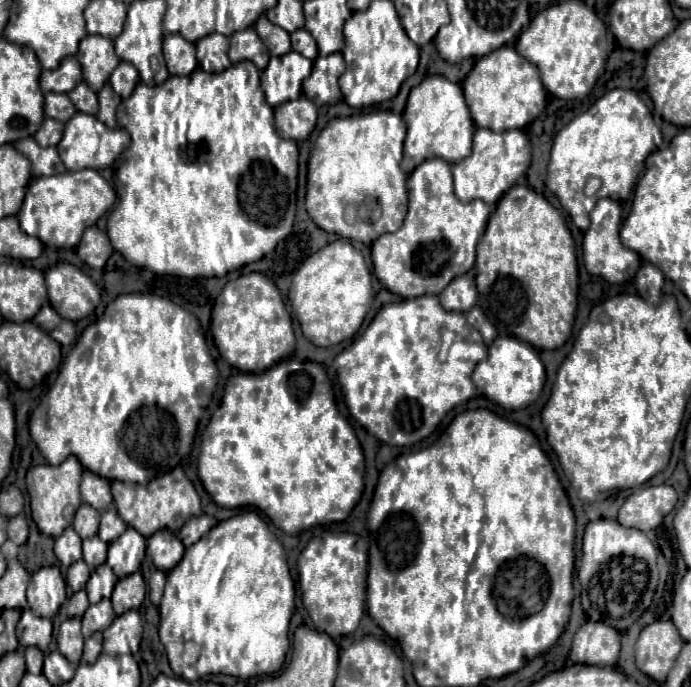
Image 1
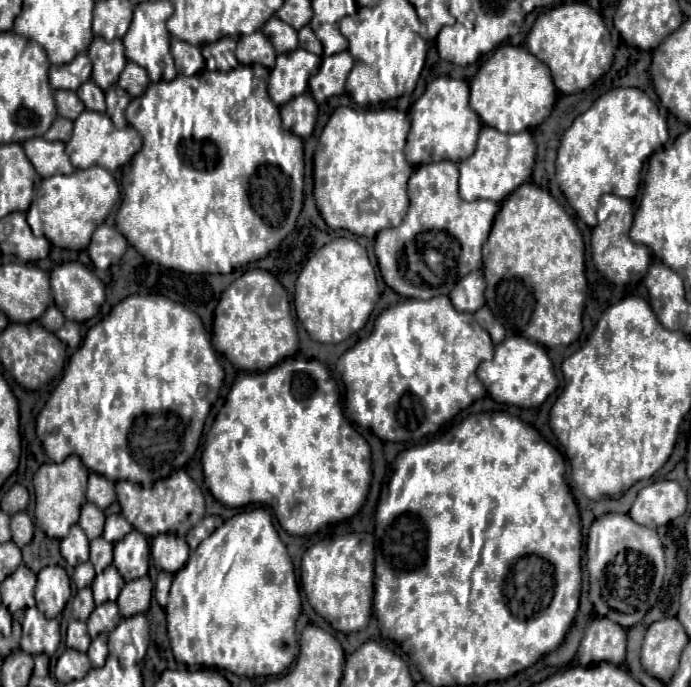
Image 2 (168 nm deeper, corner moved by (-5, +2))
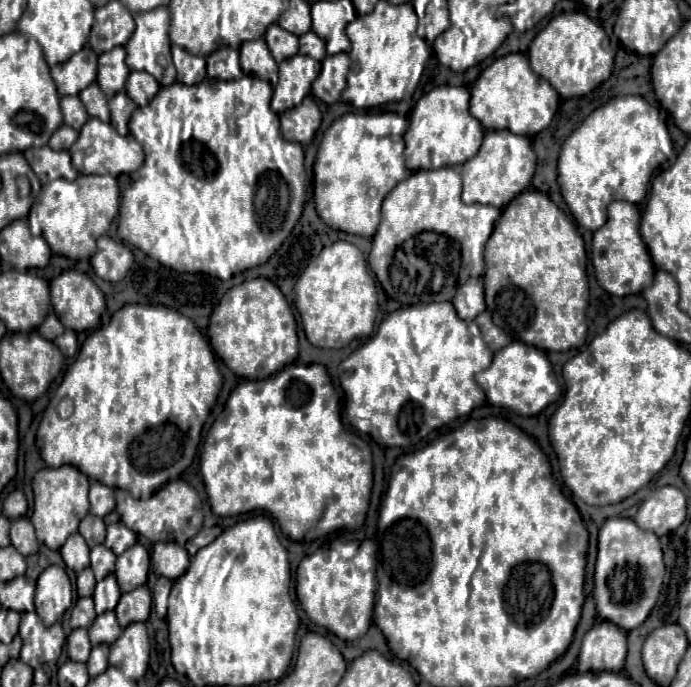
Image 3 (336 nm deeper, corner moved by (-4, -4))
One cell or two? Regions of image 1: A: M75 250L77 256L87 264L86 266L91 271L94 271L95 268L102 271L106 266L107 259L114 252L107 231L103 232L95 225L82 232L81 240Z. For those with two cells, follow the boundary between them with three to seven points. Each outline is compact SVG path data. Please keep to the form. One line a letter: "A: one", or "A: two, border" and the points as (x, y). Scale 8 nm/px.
A: one

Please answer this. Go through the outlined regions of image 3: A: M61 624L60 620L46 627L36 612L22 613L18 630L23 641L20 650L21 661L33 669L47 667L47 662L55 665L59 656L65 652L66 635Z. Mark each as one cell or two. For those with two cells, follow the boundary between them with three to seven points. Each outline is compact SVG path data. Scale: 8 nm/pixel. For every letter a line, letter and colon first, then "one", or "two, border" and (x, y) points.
A: one

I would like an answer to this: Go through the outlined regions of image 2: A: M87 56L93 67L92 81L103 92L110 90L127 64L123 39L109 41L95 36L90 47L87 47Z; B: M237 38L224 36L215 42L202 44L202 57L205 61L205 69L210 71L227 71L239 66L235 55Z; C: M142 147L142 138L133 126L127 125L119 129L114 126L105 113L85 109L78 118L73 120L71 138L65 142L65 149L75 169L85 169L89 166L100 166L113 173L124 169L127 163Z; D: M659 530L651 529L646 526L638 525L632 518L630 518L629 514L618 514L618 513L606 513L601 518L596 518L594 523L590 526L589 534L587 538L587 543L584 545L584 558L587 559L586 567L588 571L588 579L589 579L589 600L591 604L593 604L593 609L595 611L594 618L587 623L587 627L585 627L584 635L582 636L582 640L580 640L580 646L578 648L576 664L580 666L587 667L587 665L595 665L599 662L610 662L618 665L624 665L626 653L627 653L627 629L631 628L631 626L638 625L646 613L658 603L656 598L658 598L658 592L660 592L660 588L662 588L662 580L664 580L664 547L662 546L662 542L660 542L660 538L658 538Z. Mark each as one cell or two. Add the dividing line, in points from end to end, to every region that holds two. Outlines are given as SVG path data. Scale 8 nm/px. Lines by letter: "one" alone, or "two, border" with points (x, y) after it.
A: one
B: one
C: one
D: two, border (594, 616), (607, 617), (626, 629)

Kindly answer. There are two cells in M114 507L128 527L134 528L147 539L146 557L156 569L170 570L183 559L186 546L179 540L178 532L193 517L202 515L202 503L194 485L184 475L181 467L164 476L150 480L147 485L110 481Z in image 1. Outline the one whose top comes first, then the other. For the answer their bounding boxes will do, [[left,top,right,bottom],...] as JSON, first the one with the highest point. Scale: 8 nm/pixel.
[[110,467,202,539],[146,529,185,573]]

